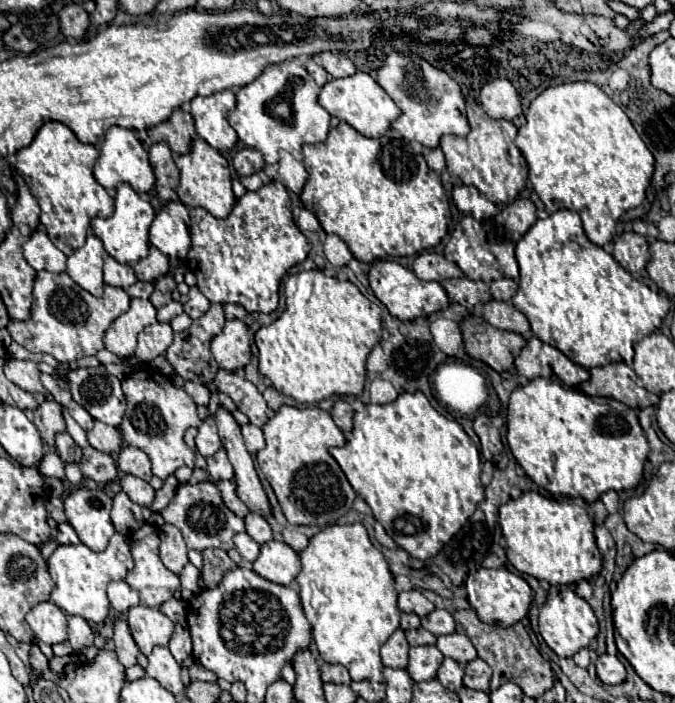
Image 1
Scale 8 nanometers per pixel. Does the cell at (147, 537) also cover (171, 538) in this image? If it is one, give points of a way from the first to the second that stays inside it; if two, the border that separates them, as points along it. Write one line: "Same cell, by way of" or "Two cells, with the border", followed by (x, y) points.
Two cells, with the border (159, 529), (161, 539), (159, 548), (160, 559), (166, 566), (166, 569), (178, 574)

